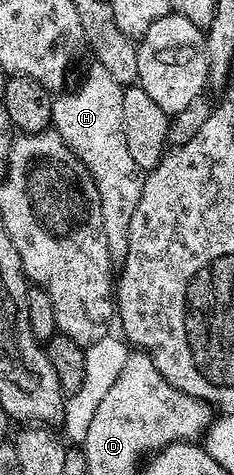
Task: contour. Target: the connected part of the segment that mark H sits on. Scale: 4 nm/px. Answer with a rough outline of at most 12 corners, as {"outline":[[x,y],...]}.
{"outline":[[89,66],[53,96],[51,128],[98,187],[113,262],[142,171],[122,135],[125,86]]}

